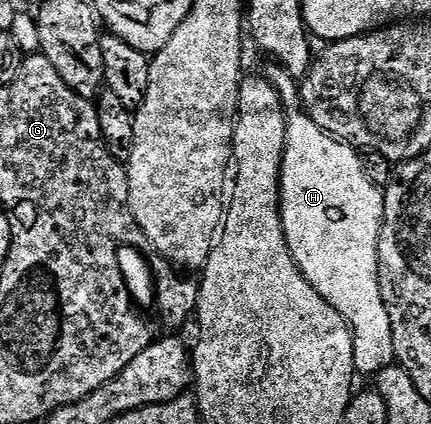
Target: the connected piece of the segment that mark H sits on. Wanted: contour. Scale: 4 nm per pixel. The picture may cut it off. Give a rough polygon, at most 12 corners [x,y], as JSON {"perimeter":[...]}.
{"perimeter":[[288,115],[280,214],[294,263],[352,328],[357,374],[396,361],[386,197],[361,154]]}

